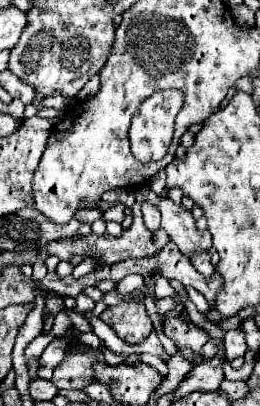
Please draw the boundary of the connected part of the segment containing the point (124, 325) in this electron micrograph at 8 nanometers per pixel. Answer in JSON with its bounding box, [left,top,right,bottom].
[100,303,152,343]

